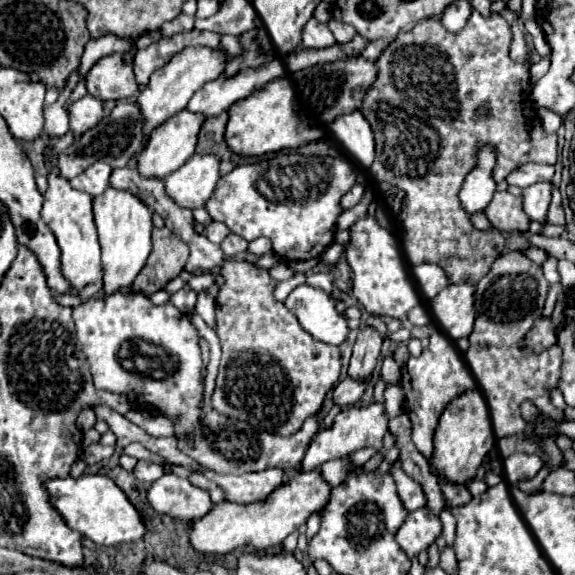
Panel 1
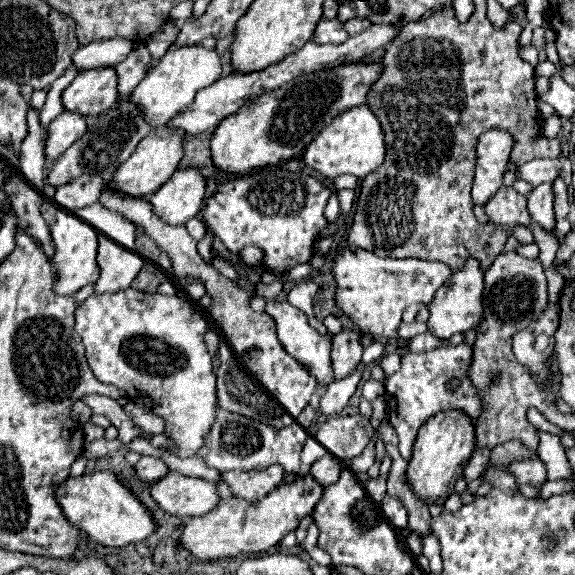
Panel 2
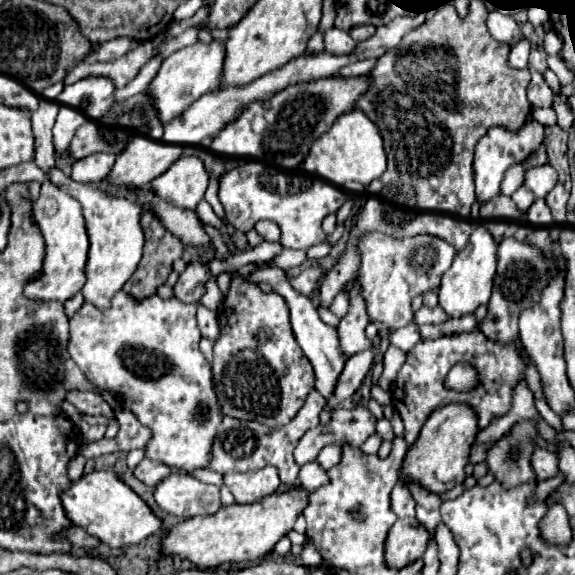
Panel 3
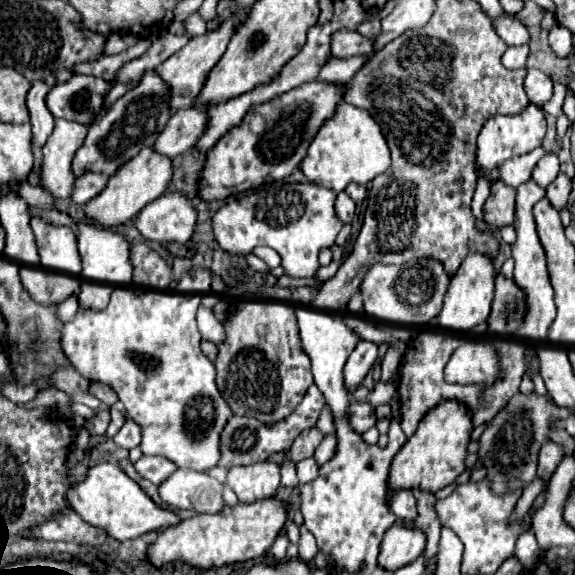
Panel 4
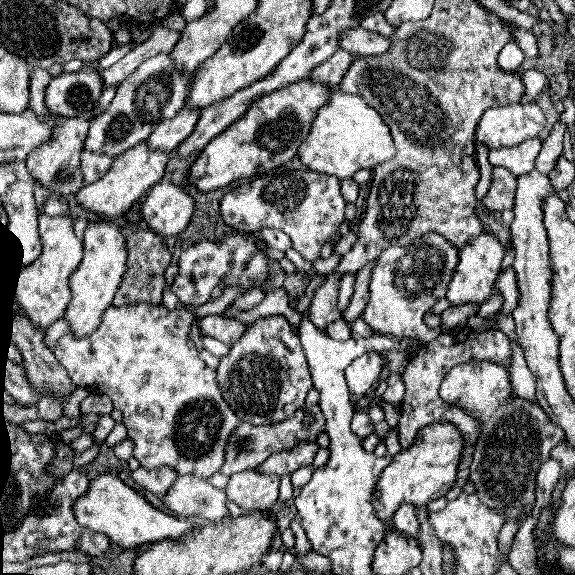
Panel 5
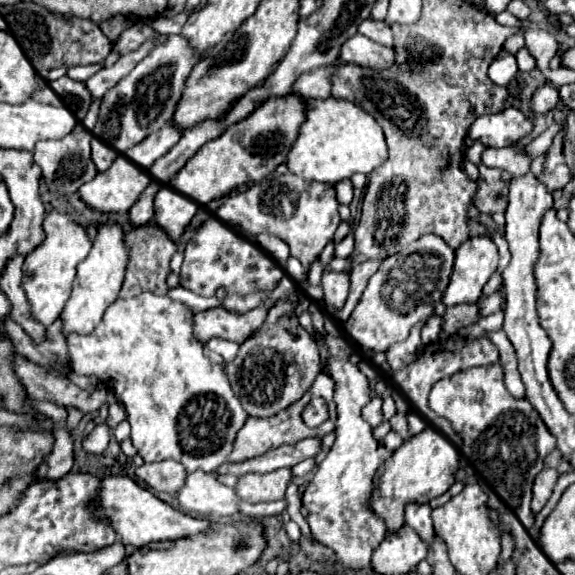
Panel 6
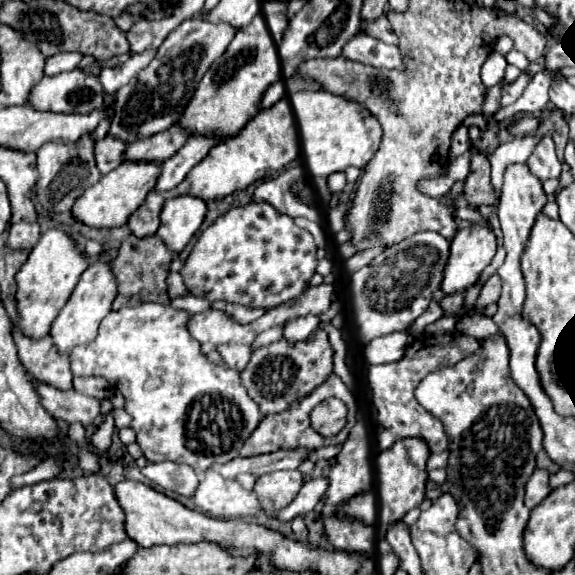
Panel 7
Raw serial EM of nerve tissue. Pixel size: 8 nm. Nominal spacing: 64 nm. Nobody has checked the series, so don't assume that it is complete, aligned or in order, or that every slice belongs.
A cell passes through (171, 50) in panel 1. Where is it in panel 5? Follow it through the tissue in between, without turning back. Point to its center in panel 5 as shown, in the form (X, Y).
(117, 52)

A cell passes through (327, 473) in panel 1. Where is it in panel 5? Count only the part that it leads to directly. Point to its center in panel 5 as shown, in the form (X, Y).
(300, 477)

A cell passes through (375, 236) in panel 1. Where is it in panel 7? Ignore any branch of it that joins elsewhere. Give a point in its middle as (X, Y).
(391, 291)

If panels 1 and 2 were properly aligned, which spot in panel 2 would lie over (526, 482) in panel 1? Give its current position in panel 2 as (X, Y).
(531, 484)

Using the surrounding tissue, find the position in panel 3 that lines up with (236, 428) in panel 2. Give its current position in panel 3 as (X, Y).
(229, 432)

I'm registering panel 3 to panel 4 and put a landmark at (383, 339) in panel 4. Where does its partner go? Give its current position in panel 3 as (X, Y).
(381, 350)

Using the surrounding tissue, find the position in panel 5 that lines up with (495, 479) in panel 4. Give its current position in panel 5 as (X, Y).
(492, 492)

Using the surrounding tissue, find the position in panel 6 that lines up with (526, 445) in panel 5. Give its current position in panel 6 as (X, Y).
(520, 451)

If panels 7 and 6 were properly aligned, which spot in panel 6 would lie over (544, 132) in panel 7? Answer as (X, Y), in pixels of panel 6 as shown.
(552, 136)

